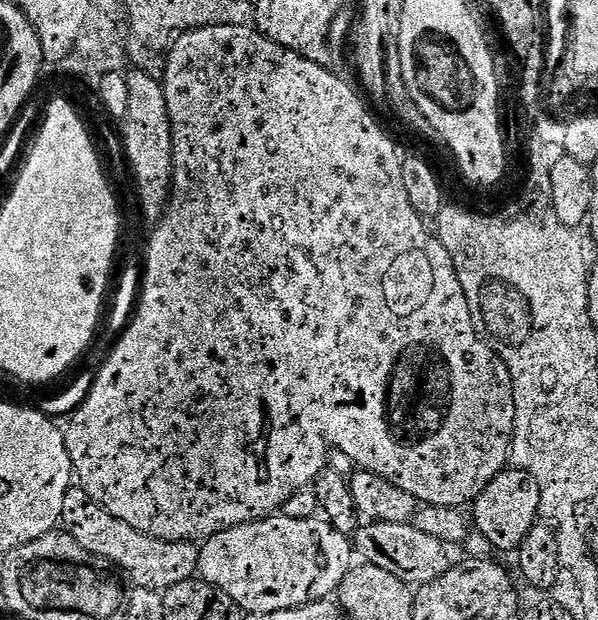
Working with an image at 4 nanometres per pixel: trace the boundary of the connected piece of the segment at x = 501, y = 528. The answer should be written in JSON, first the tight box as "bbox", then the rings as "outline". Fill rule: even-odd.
{"bbox":[472,468,541,552],"outline":[[[506,468],[482,491],[473,503],[472,520],[476,529],[494,548],[504,552],[518,549],[529,530],[537,523],[541,490],[537,481],[525,470]]]}

